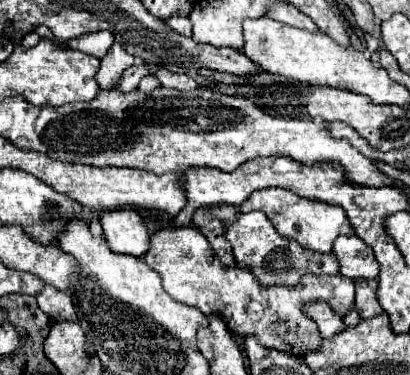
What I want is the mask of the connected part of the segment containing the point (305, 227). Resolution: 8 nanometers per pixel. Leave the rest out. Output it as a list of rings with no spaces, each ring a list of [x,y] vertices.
[[[263,188],[263,190],[251,194],[251,198],[247,198],[247,202],[243,202],[239,206],[239,212],[253,212],[253,210],[265,212],[267,218],[271,218],[271,222],[275,224],[275,228],[277,228],[277,232],[281,236],[293,238],[301,246],[317,250],[317,252],[331,252],[333,250],[333,242],[335,242],[335,238],[339,234],[345,234],[345,236],[353,236],[355,234],[355,230],[349,224],[345,212],[339,206],[331,206],[331,204],[299,198],[297,194],[287,192],[283,188]]]

